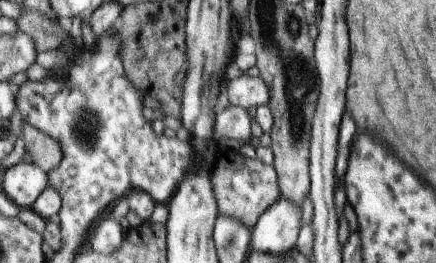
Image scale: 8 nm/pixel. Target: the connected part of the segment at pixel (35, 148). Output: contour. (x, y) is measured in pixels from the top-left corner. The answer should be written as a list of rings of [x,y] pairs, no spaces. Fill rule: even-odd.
[[[22,122],[18,131],[22,134],[24,149],[28,152],[33,165],[42,170],[46,175],[58,167],[62,156],[60,146],[56,140],[39,132],[36,128],[26,124],[26,122]]]

